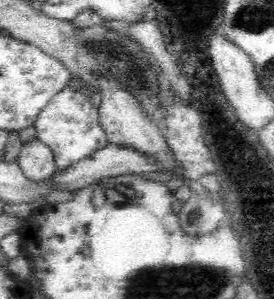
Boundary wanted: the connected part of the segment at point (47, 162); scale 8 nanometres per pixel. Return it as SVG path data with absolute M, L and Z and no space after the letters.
M38 136L21 144L18 161L26 177L34 181L47 178L56 167L52 148Z

